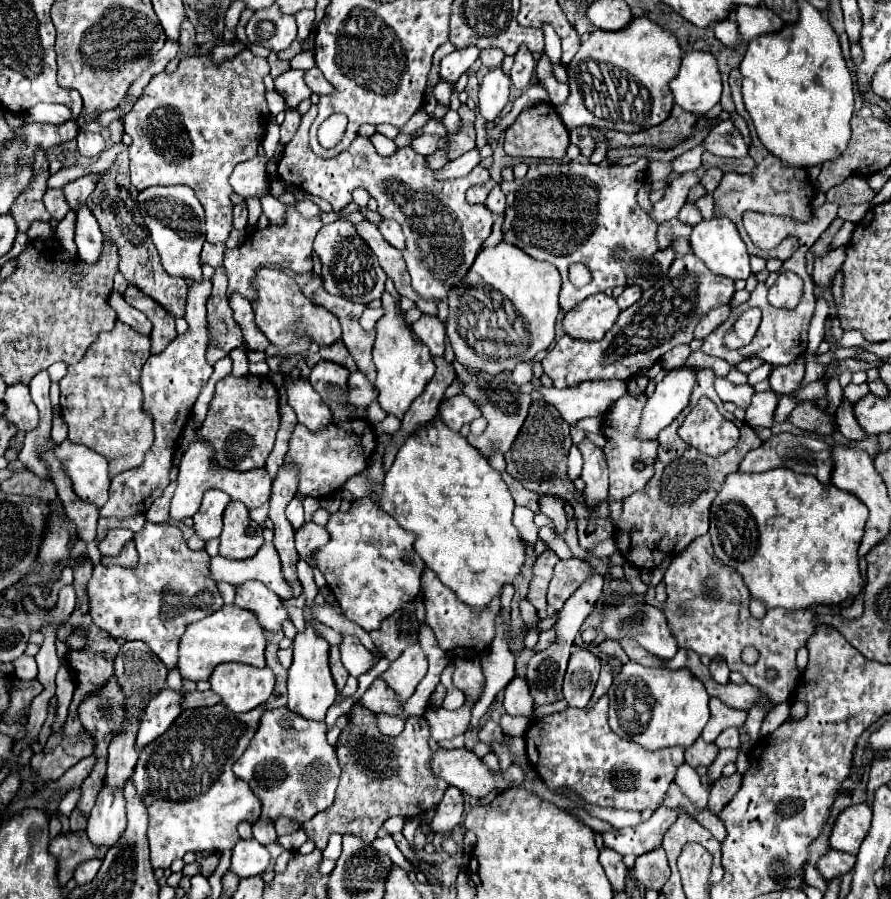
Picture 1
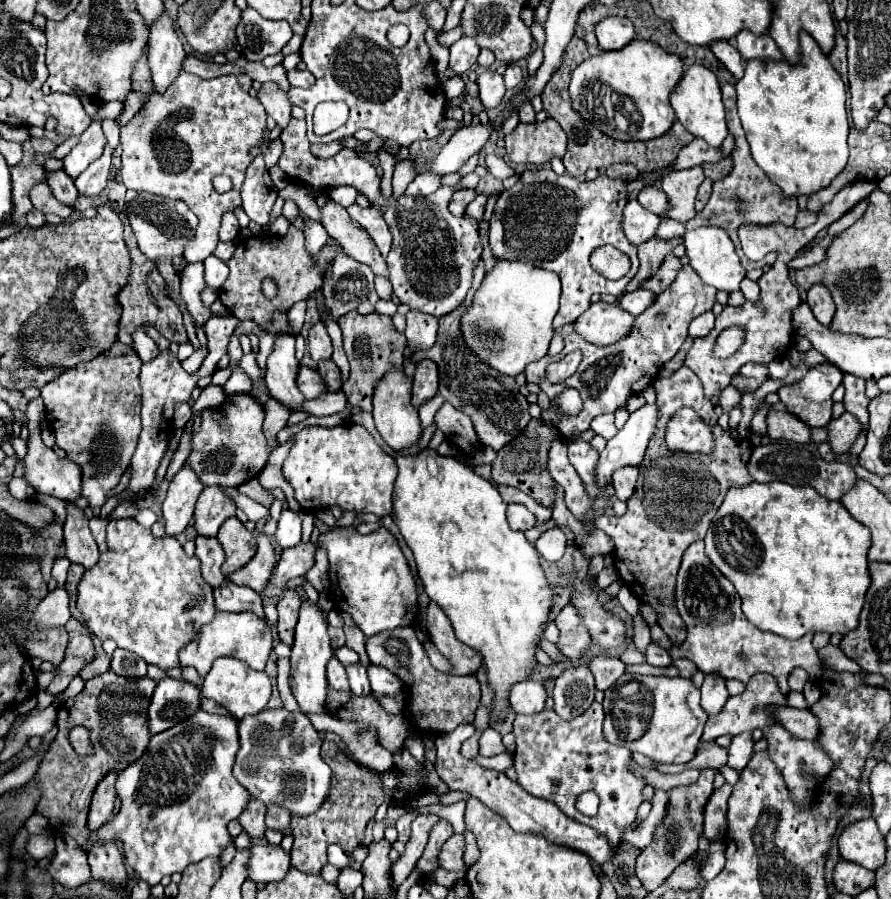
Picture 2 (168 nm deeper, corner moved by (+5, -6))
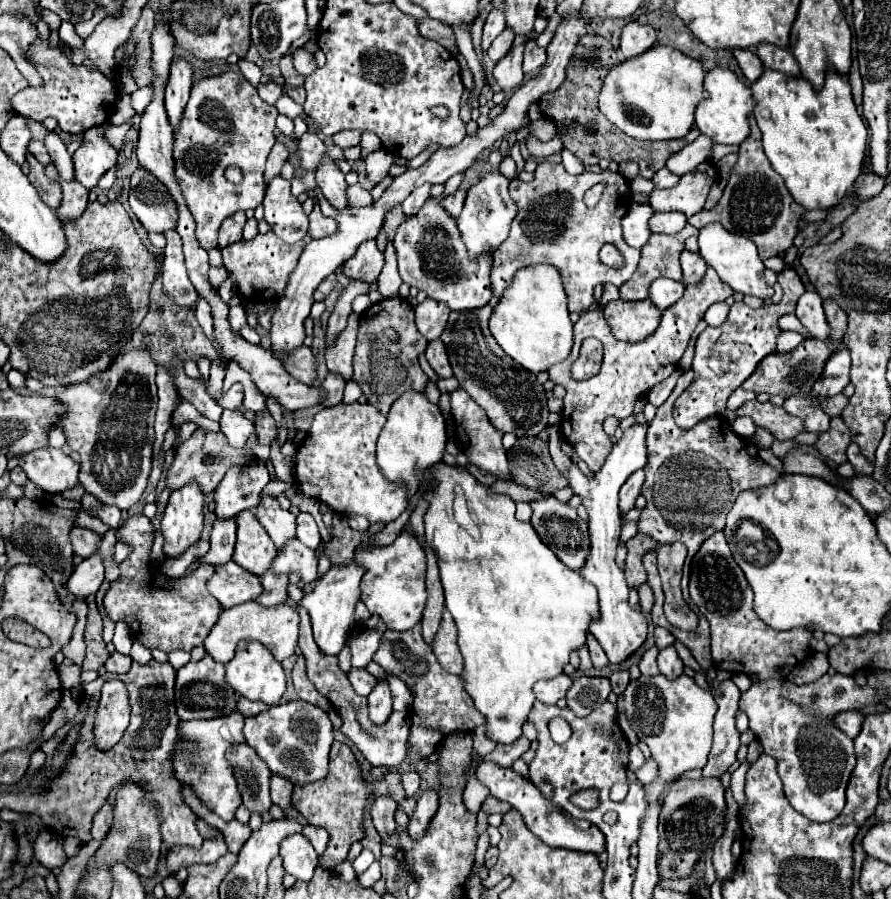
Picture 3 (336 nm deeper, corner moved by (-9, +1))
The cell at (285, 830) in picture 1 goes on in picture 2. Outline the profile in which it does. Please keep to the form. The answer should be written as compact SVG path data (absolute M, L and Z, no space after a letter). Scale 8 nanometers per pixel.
M268 805L266 807L266 825L270 829L286 831L286 827L290 827L290 813L288 813L288 809L280 809L280 805Z

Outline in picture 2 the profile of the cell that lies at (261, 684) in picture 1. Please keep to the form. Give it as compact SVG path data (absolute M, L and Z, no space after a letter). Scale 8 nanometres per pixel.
M234 657L216 659L210 673L204 677L204 683L202 683L202 697L214 699L222 707L226 707L236 719L260 713L266 707L270 693L272 693L272 685L268 675L264 671L250 669L248 665L244 665L244 661Z

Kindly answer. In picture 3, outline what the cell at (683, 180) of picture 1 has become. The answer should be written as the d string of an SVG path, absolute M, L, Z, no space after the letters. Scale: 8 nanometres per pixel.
M632 202L630 204L630 210L626 214L626 218L622 220L622 230L624 230L624 238L630 246L634 248L642 248L648 238L650 238L650 218L654 216L654 208L646 202L646 204L640 204L640 202Z

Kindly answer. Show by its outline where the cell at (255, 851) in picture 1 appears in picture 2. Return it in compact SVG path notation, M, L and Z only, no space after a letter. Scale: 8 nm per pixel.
M240 833L236 839L236 849L250 849L250 879L256 883L276 883L282 881L290 869L290 853L284 853L280 845L254 845L248 833Z

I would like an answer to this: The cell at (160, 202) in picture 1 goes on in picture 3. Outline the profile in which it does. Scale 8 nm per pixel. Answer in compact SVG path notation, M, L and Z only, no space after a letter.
M138 168L132 174L132 184L130 184L130 208L136 214L136 218L142 222L146 232L158 232L164 234L166 230L174 230L176 222L178 222L178 204L176 200L170 196L168 188L162 186L162 182L158 182L156 176L152 176L146 168Z

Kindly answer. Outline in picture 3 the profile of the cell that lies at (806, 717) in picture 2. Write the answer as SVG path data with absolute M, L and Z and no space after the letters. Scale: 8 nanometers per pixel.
M848 710L848 712L838 712L834 718L832 718L832 724L836 728L840 728L846 736L850 738L856 738L858 736L858 730L862 726L862 714L856 712L856 710Z

